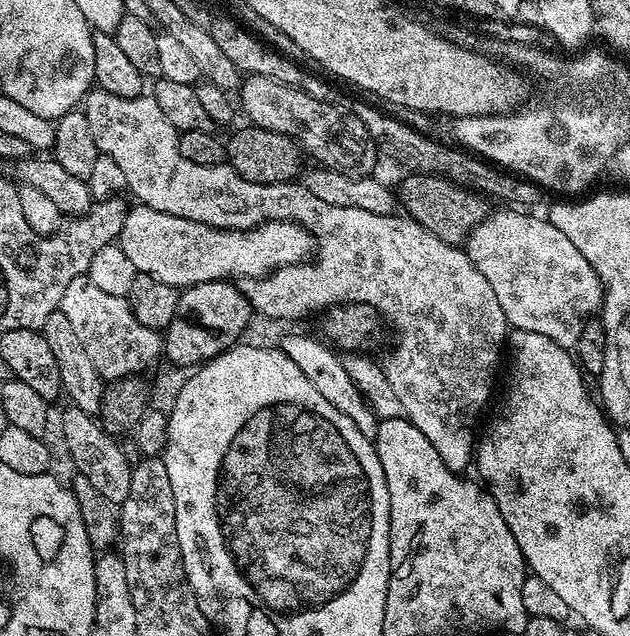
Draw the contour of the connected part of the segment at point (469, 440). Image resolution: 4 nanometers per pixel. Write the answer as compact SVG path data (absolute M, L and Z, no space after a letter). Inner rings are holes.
M91 89L86 92L84 110L88 125L92 129L92 141L96 141L99 152L103 156L110 155L111 161L118 166L123 181L130 186L131 193L138 198L135 200L141 206L160 209L164 213L172 213L176 217L188 217L192 221L200 221L209 227L224 227L228 231L250 231L259 223L268 223L272 219L284 219L288 223L299 223L300 226L306 228L316 248L316 254L312 261L297 263L295 267L280 267L268 275L263 275L260 279L241 280L242 292L251 308L257 314L259 311L266 319L302 319L309 311L322 313L327 307L339 307L341 303L363 303L376 308L383 320L389 326L390 323L394 326L394 348L391 349L386 363L384 362L384 370L388 382L392 385L392 390L396 393L396 398L400 400L403 416L409 419L412 425L416 425L416 429L420 429L420 433L424 433L424 437L428 437L428 441L432 441L432 449L436 449L436 453L440 453L440 461L444 461L444 465L448 465L448 469L462 473L465 472L466 466L469 468L473 464L476 454L474 422L477 421L482 406L490 399L490 347L498 347L502 342L504 344L507 342L508 324L504 317L504 309L500 309L500 301L496 301L496 293L492 293L492 289L488 285L488 277L484 277L484 273L480 273L480 269L476 269L472 265L472 261L466 256L462 247L453 247L440 241L440 237L428 233L428 229L424 229L416 220L402 213L381 215L380 213L367 213L365 209L344 209L340 205L327 205L326 202L320 201L320 197L308 193L308 189L298 181L253 183L252 181L244 181L244 177L237 175L234 168L229 165L220 167L216 165L192 165L192 161L188 161L180 154L180 145L178 144L180 133L166 120L164 113L160 113L160 105L156 105L153 94L143 93L131 99L121 99L107 91Z

